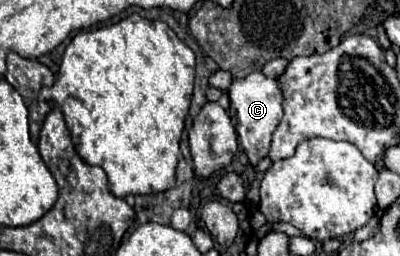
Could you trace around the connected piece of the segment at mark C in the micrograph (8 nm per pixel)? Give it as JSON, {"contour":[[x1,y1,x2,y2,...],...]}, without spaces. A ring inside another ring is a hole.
{"contour":[[256,71,244,79,236,79,232,83,228,95,230,95,230,117,234,119,238,139,242,143,250,163,256,165,260,159,264,159,268,155,272,133,282,119,282,91,280,91,276,79,270,79,264,73]]}

